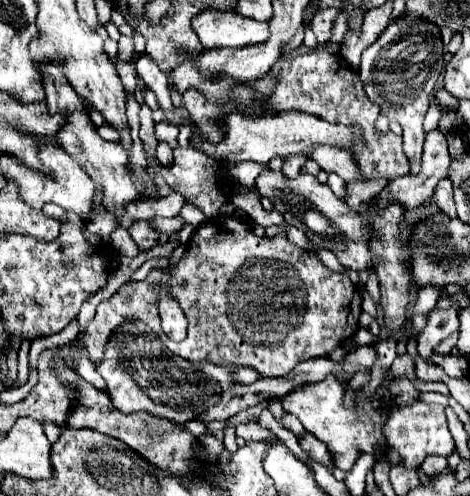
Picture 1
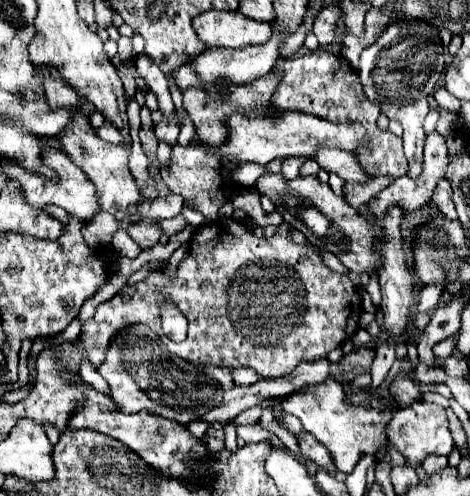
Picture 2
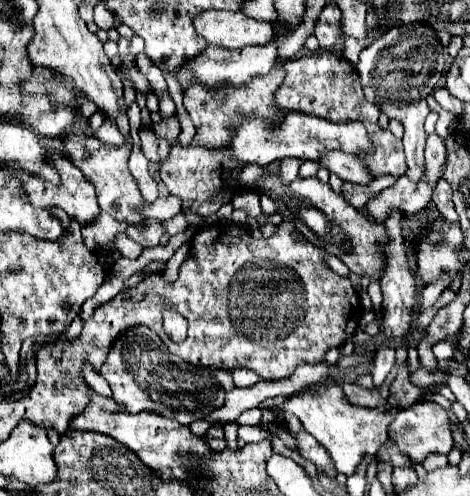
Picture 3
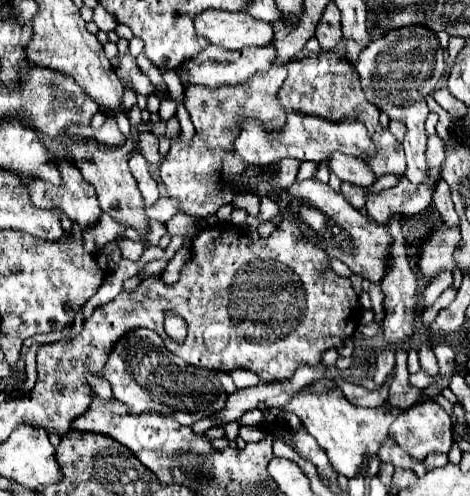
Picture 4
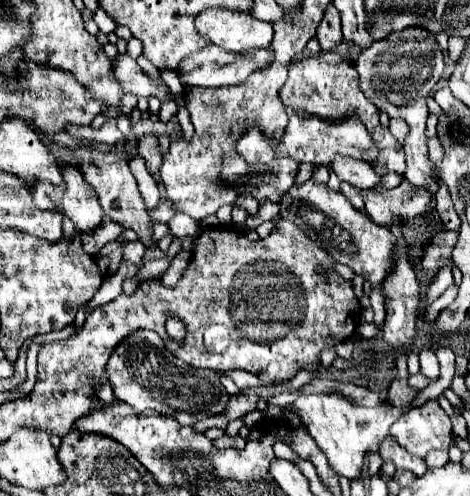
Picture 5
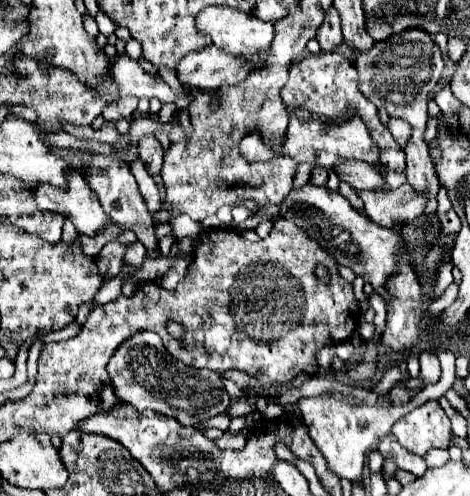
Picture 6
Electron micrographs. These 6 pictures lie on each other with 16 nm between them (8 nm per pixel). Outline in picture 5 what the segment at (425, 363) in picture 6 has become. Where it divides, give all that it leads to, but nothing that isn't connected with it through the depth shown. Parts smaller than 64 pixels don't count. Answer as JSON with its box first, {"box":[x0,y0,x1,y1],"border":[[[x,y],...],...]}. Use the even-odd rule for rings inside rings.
{"box":[420,346,440,380],"border":[[[426,346],[420,350],[420,368],[422,368],[422,372],[424,372],[428,378],[432,378],[432,380],[436,380],[438,374],[440,374],[438,360],[436,360],[434,352],[430,352],[430,348],[426,348]]]}

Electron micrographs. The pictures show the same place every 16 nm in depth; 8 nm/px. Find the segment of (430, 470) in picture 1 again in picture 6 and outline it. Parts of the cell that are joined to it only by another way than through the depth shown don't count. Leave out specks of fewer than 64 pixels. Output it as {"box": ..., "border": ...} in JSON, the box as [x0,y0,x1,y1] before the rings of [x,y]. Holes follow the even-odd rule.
{"box":[424,450,448,466],"border":[[[436,450],[436,452],[428,452],[428,456],[424,458],[428,466],[442,466],[448,462],[448,450]]]}

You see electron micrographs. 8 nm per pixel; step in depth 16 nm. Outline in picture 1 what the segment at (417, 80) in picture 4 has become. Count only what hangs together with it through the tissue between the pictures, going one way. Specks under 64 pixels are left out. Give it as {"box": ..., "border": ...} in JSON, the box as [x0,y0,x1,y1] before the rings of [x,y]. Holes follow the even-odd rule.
{"box":[358,16,444,174],"border":[[[400,16],[396,20],[390,22],[390,26],[378,36],[378,40],[368,46],[364,52],[362,52],[362,62],[360,62],[360,68],[358,68],[358,74],[364,82],[364,90],[368,94],[368,98],[380,106],[382,114],[388,116],[388,120],[394,120],[398,122],[402,128],[404,128],[404,152],[406,156],[410,158],[412,162],[412,174],[416,174],[420,170],[420,162],[422,162],[422,144],[424,144],[424,128],[422,128],[422,122],[424,122],[424,114],[428,110],[428,104],[430,104],[430,96],[434,94],[434,88],[436,88],[436,82],[440,78],[444,70],[444,44],[442,44],[442,38],[440,38],[440,28],[430,22],[426,22],[422,16]],[[420,24],[424,24],[426,32],[414,32],[414,26],[416,30],[422,30],[418,28]]]}

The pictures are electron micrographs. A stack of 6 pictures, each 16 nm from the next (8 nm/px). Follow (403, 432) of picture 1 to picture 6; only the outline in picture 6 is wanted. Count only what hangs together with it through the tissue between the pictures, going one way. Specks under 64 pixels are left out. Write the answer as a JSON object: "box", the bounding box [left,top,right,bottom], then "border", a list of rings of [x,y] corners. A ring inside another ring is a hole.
{"box":[392,400,450,456],"border":[[[429,400],[424,406],[402,416],[392,426],[392,434],[408,452],[426,456],[432,448],[446,450],[450,446],[450,418],[437,400]]]}

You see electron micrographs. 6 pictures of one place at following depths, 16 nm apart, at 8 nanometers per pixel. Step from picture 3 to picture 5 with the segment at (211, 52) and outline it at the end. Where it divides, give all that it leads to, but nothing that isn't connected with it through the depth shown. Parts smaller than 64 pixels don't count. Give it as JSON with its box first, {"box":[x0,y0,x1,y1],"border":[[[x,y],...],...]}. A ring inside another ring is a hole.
{"box":[178,44,272,88],"border":[[[214,44],[206,46],[198,54],[192,54],[184,58],[178,66],[178,72],[182,74],[180,80],[186,86],[206,86],[206,88],[218,88],[218,86],[230,86],[230,84],[242,84],[248,80],[252,72],[264,72],[268,68],[268,60],[272,60],[272,48],[260,48],[256,52],[224,52],[224,48],[216,48]]]}

